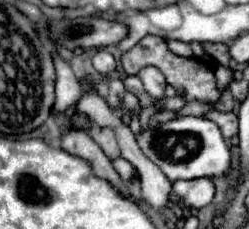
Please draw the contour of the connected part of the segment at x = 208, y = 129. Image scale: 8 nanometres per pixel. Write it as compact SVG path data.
M183 116L175 118L163 124L157 124L157 128L145 128L135 134L141 152L155 162L163 174L175 182L175 180L193 180L203 176L223 176L229 170L231 152L225 144L219 128L215 122L207 118L195 118L195 116Z

